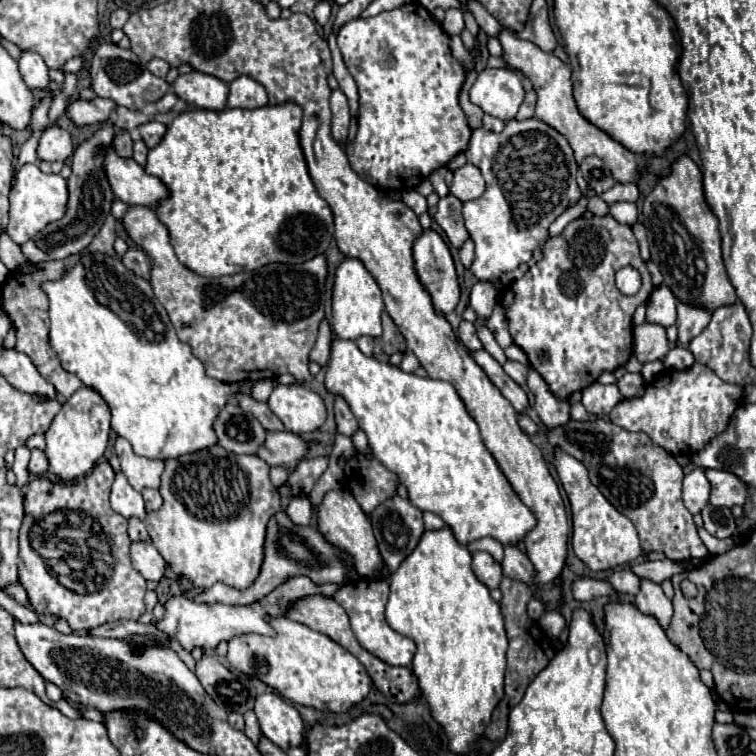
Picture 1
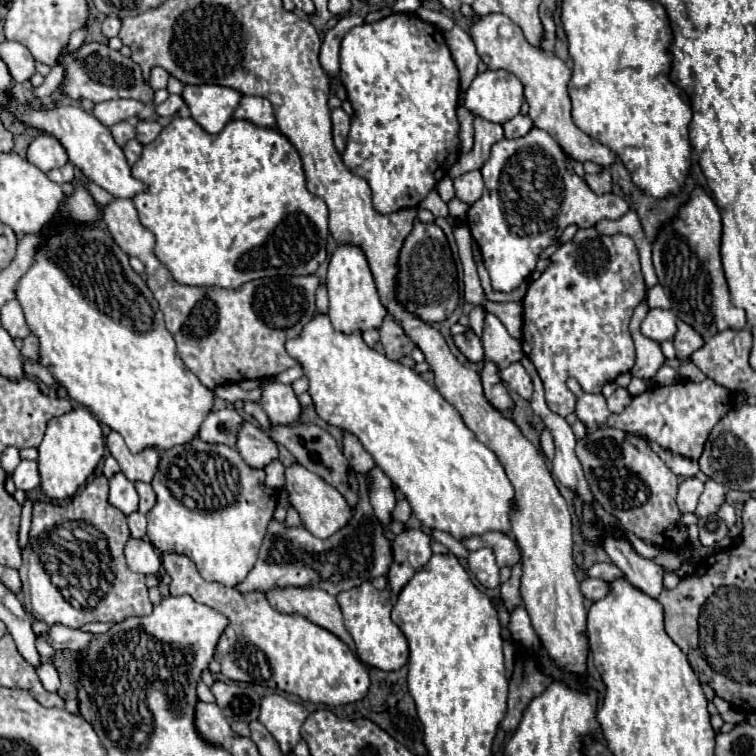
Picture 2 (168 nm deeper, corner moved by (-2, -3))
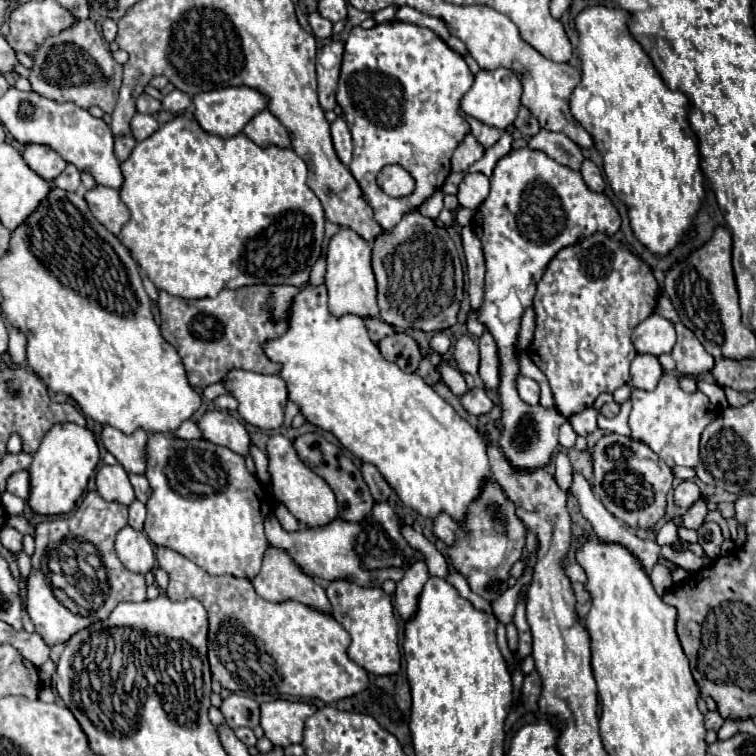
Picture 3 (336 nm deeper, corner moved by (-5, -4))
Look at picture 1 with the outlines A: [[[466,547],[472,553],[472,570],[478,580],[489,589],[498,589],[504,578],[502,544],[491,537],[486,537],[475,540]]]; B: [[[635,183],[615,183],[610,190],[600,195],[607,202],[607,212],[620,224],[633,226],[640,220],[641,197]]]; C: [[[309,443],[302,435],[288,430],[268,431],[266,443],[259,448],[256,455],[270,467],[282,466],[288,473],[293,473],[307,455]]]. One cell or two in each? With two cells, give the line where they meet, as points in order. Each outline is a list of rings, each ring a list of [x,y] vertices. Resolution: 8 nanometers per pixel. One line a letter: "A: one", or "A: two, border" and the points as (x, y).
A: two, border (472, 553), (478, 550), (486, 551), (496, 561), (501, 563)
B: two, border (638, 204), (635, 202), (617, 201), (608, 206)
C: one

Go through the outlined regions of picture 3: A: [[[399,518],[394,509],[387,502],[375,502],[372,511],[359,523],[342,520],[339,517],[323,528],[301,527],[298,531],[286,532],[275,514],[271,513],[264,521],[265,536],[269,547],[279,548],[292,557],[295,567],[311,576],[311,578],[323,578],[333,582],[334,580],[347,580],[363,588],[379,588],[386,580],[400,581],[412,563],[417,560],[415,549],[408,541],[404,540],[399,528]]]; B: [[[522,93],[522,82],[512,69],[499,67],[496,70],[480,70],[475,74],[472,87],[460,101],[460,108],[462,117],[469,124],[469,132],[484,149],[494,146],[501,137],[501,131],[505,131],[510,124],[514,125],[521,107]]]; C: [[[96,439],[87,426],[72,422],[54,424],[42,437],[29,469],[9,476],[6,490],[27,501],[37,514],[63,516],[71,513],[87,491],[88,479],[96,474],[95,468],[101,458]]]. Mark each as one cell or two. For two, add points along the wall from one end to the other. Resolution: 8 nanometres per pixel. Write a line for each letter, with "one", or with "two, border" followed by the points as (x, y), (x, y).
A: one
B: two, border (462, 112), (482, 121), (501, 130)
C: two, border (28, 469), (30, 489), (27, 500)

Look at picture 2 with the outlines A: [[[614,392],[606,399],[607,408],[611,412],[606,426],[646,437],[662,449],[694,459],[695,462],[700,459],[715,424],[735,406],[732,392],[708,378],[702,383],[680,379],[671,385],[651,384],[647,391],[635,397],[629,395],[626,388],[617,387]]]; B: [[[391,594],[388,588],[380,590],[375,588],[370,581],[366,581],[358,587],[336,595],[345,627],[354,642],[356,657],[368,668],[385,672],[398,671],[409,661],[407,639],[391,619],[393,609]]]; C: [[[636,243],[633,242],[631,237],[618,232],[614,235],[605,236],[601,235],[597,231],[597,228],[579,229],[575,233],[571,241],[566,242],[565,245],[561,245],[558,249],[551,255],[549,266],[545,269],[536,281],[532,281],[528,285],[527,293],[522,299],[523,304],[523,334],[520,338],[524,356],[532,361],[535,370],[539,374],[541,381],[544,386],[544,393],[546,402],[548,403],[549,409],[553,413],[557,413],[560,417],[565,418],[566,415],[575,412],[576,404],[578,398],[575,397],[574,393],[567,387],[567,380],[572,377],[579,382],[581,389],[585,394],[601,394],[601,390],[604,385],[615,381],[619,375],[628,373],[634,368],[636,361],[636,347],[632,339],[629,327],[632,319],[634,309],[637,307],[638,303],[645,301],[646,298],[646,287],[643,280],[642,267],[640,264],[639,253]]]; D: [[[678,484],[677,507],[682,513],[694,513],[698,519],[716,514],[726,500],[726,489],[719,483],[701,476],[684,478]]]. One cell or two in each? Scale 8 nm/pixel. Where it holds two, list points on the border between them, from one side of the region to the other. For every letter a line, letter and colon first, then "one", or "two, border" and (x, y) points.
A: two, border (632, 397), (621, 412), (611, 414)
B: one
C: one
D: two, border (704, 479), (703, 489), (698, 497), (694, 512)

